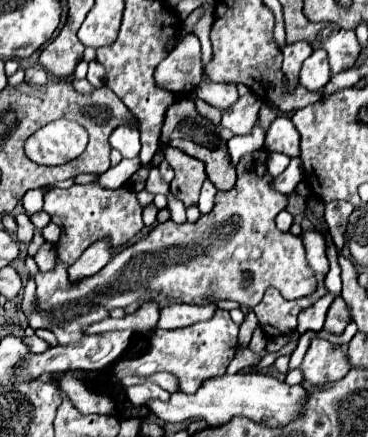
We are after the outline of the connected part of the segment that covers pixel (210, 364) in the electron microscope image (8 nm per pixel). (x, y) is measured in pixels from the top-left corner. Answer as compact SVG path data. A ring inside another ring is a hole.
M217 309L209 321L193 323L183 329L175 329L175 331L155 329L155 331L151 331L151 337L149 337L149 341L151 341L149 353L145 353L143 357L137 357L137 359L119 361L113 367L113 381L115 381L115 385L121 385L121 379L125 375L147 377L157 371L169 371L179 379L181 391L195 393L201 387L201 383L205 383L207 379L225 375L227 365L231 363L231 359L235 357L235 351L237 351L237 333L239 333L239 327L231 321L229 311L223 311L223 309Z

